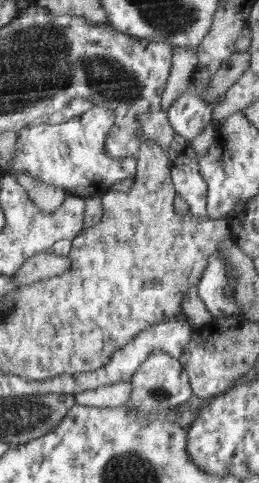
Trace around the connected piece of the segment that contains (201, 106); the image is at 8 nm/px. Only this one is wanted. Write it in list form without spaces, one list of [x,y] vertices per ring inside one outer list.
[[[192,90],[182,93],[168,110],[169,121],[176,133],[192,142],[210,123],[213,109]]]

